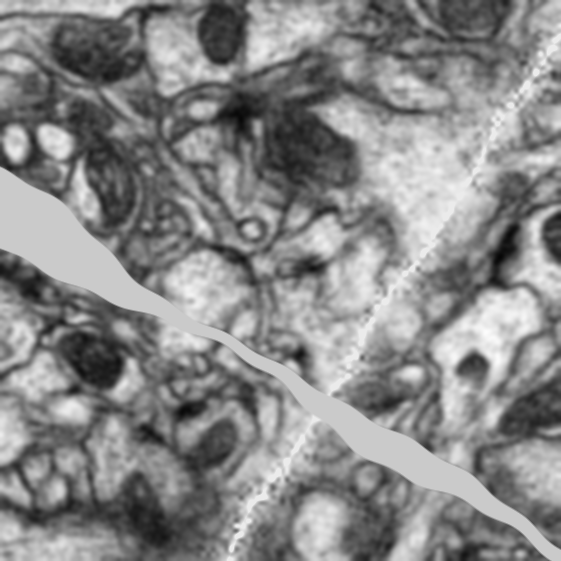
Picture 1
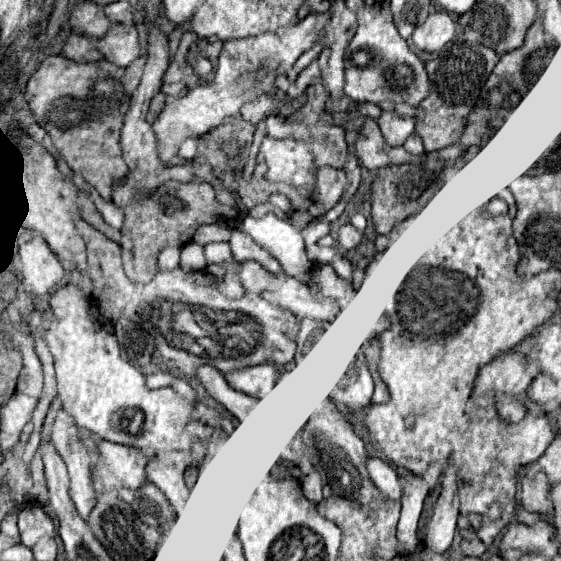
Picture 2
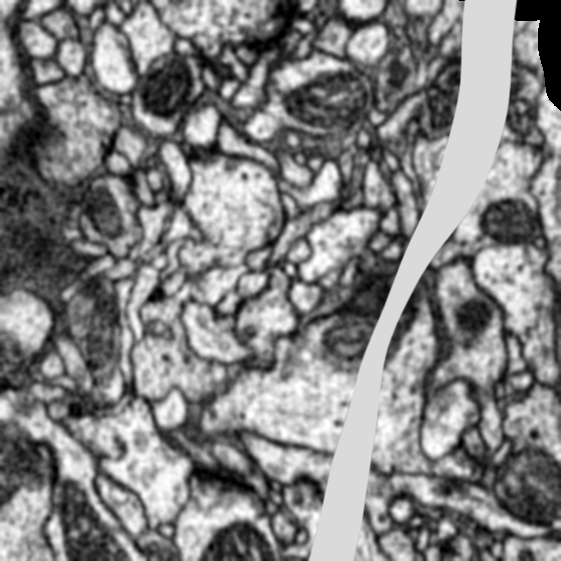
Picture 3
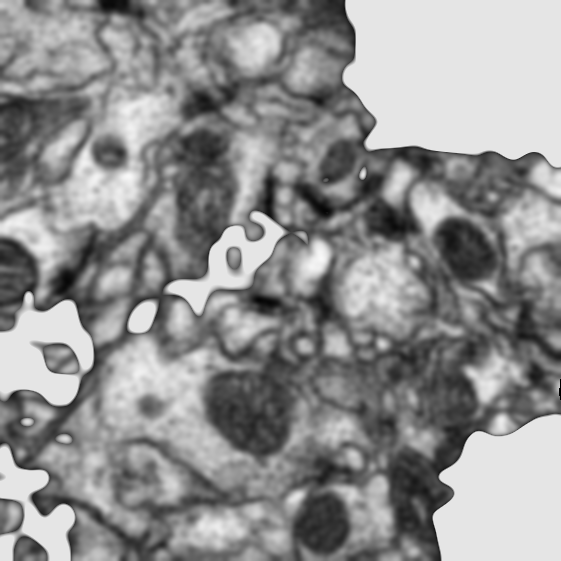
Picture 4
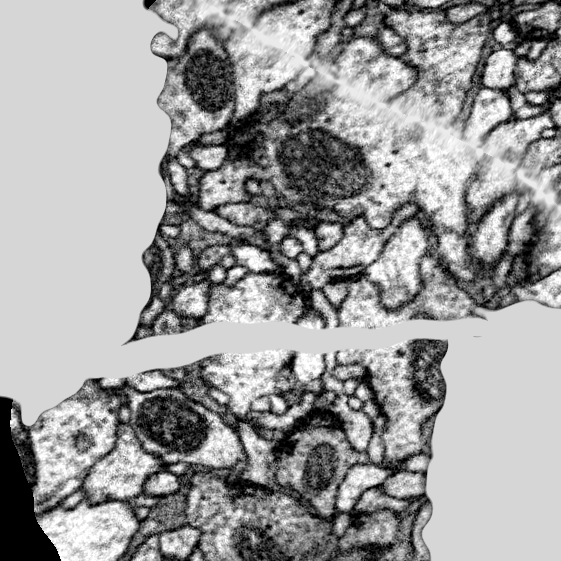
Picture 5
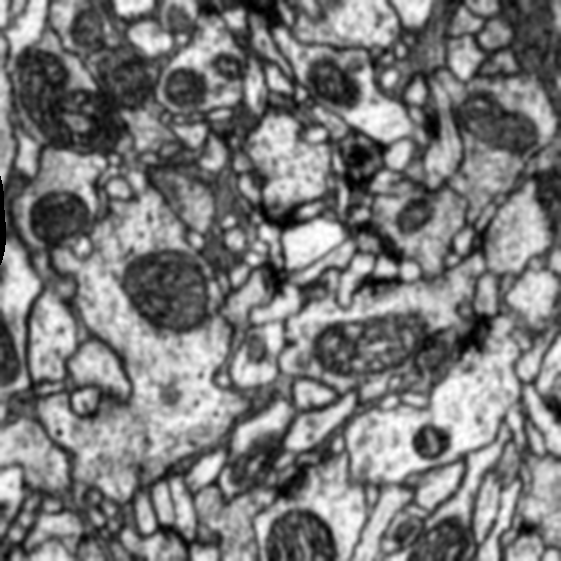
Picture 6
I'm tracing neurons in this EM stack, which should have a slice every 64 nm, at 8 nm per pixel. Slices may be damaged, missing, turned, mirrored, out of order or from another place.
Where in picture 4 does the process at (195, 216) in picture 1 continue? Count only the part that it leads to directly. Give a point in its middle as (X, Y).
(334, 343)

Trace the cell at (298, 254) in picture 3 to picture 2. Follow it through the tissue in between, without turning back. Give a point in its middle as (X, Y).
(346, 234)

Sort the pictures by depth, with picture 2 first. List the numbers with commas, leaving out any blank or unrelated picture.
2, 6, 4, 5, 1, 3

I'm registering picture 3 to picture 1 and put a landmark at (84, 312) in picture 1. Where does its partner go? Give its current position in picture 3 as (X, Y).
(220, 87)

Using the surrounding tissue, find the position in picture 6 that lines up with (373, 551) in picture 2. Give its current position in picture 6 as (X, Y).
(220, 537)

